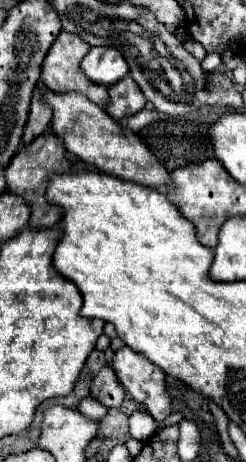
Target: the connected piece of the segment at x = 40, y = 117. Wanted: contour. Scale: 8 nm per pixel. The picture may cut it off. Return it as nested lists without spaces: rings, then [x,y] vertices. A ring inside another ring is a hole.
[[[39,90],[37,96],[33,96],[31,100],[31,110],[29,110],[29,118],[23,130],[23,144],[31,144],[37,136],[41,136],[41,132],[45,132],[49,128],[49,120],[51,120],[51,110],[47,106],[43,106],[41,98],[39,98]]]

